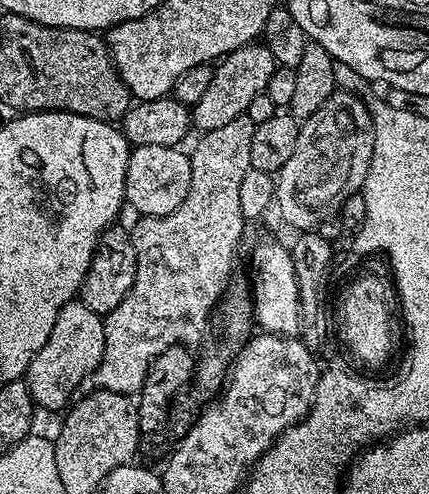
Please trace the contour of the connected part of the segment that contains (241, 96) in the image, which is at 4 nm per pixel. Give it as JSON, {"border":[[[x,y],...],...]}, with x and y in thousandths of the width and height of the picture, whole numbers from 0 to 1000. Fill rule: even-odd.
{"border":[[[592,85],[571,89],[557,101],[536,105],[499,136],[497,156],[483,174],[483,184],[473,188],[473,198],[464,198],[464,206],[448,213],[445,219],[445,251],[452,261],[462,259],[462,269],[476,271],[492,263],[510,263],[510,255],[529,255],[529,247],[543,245],[548,239],[571,233],[576,215],[585,215],[585,198],[594,198],[618,182],[622,166],[632,166],[632,150],[648,138],[641,117],[632,109],[632,101],[618,97],[615,87]]]}

